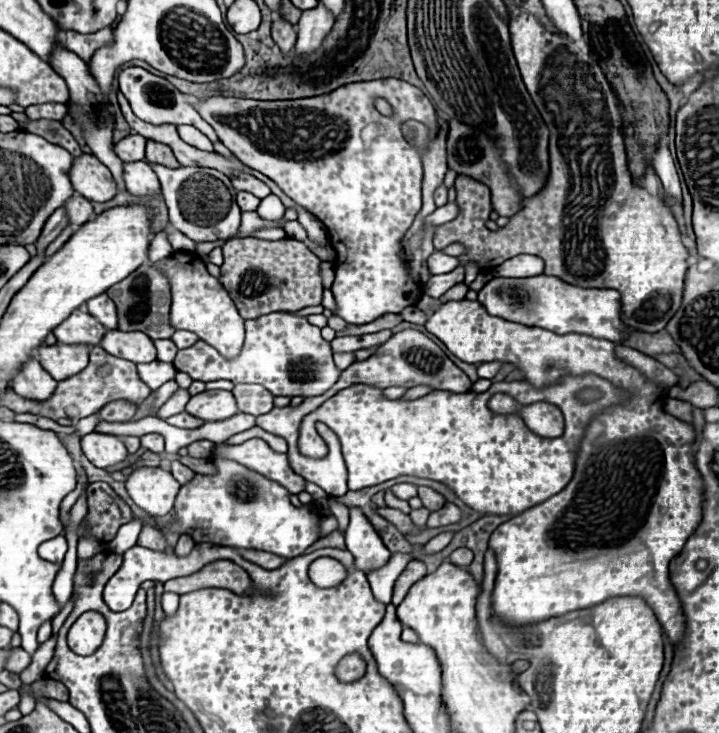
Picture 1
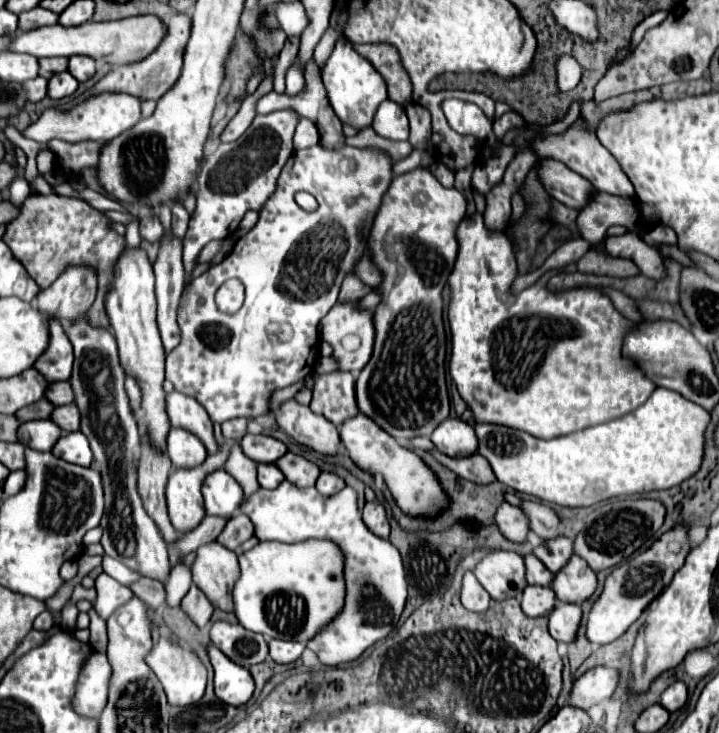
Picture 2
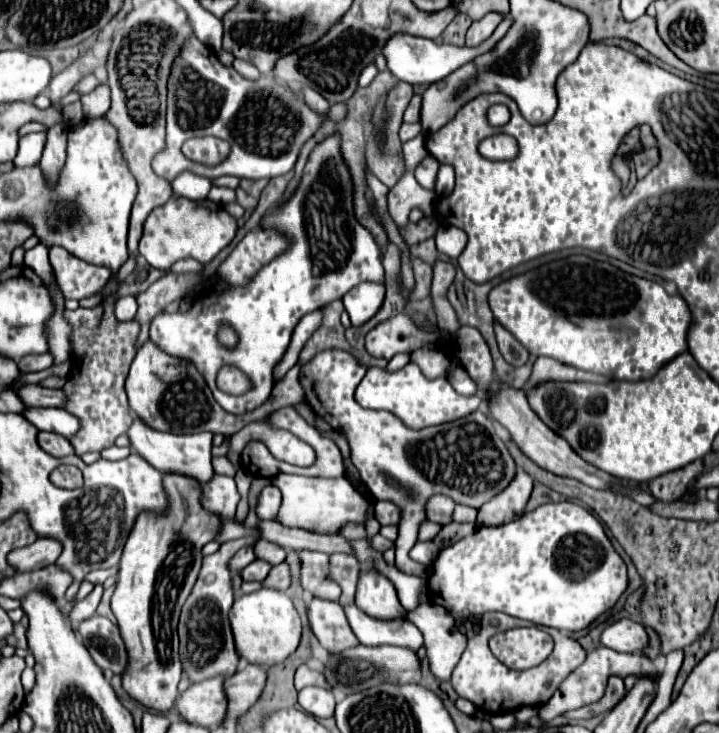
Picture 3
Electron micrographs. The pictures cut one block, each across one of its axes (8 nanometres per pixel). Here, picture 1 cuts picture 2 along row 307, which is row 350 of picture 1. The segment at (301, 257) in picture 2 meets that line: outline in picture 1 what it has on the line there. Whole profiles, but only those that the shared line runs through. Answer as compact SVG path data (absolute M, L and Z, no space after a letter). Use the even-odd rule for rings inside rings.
M272 312L254 320L246 320L246 342L238 358L226 360L210 344L198 340L194 346L178 352L174 366L192 376L192 380L212 382L230 380L234 384L262 384L274 396L302 396L312 398L328 392L340 378L342 370L336 368L330 342L320 334L318 326L308 324L302 316L287 312Z

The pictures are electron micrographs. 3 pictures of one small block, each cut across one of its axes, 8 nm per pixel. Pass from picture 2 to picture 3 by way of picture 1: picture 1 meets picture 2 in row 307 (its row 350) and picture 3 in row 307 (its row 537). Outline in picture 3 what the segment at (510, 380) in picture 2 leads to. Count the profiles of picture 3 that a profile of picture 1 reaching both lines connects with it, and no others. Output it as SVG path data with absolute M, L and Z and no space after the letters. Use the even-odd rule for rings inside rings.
M568 256L566 260L548 262L536 270L510 278L492 290L488 300L494 318L532 356L550 356L566 366L626 382L654 378L662 366L686 352L688 330L694 322L692 312L682 296L668 296L662 284L626 274L588 256Z

